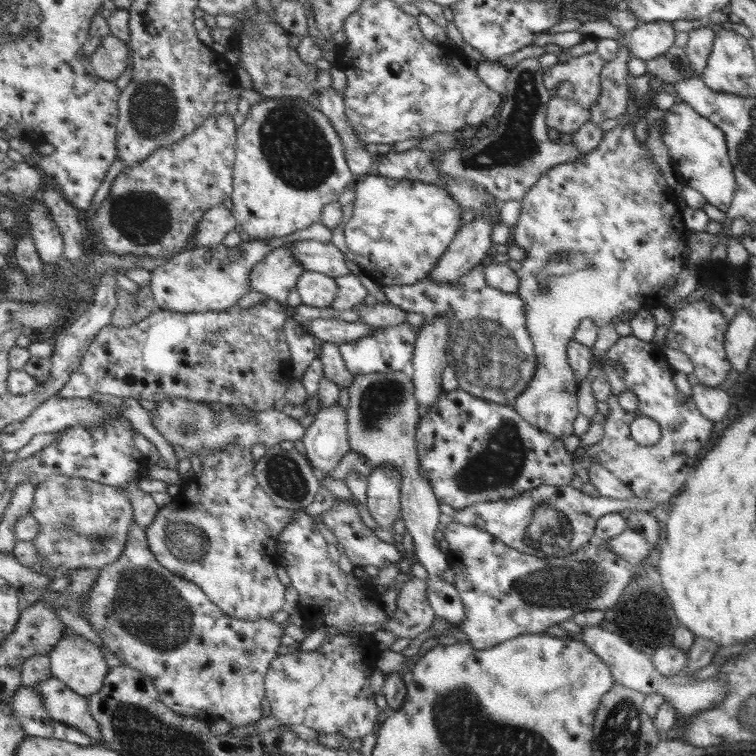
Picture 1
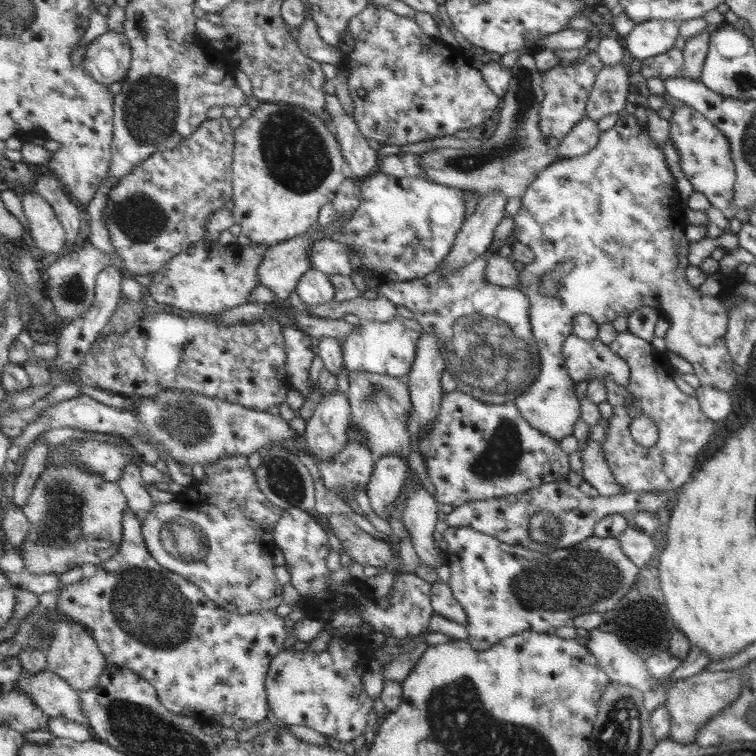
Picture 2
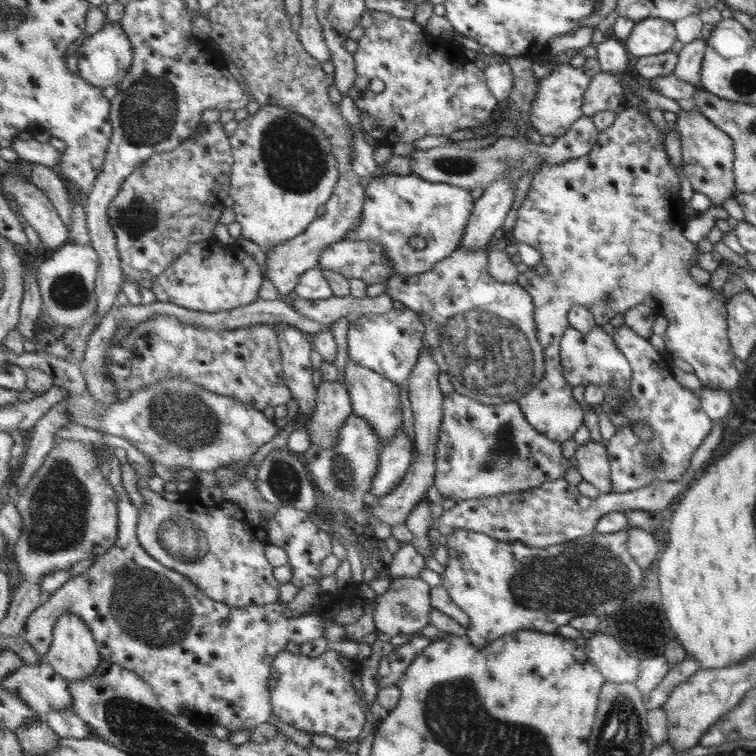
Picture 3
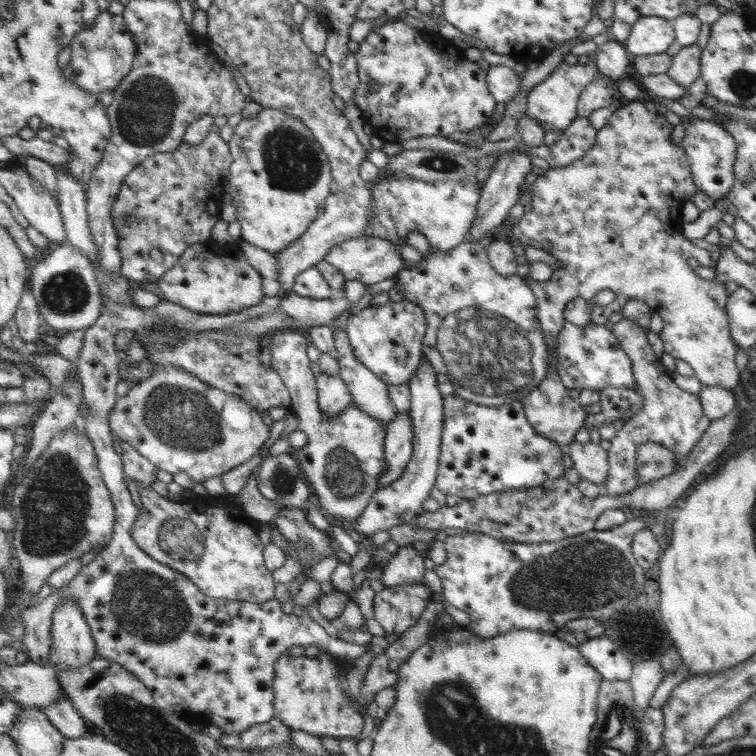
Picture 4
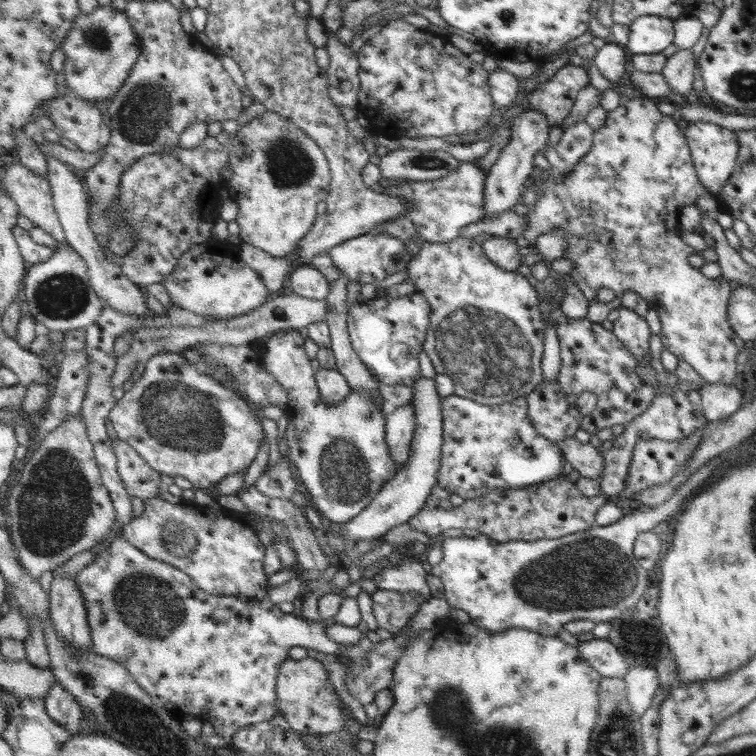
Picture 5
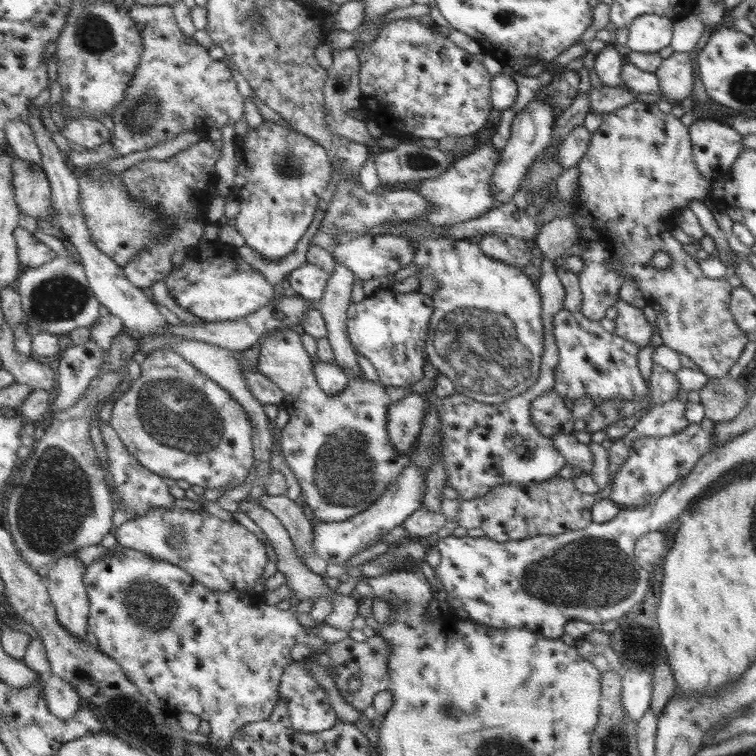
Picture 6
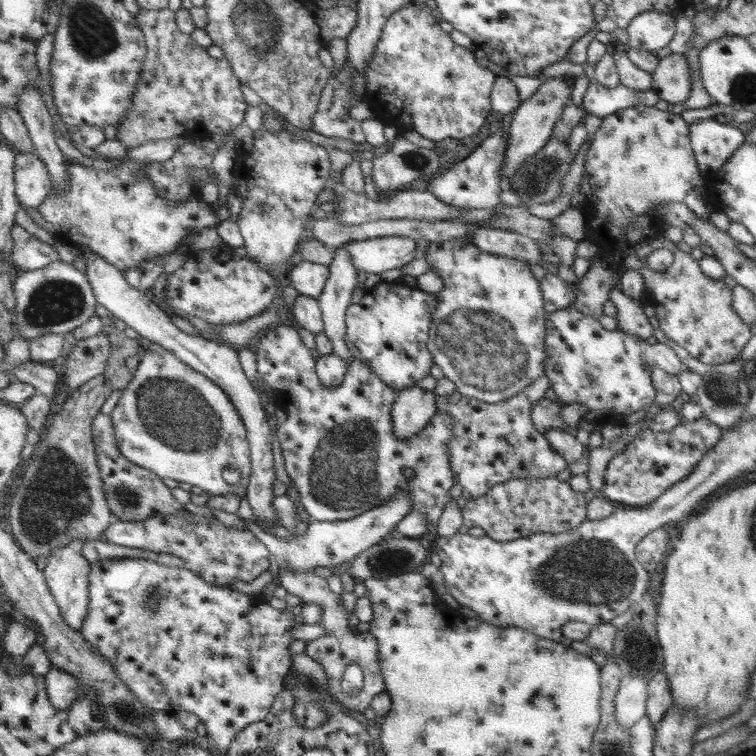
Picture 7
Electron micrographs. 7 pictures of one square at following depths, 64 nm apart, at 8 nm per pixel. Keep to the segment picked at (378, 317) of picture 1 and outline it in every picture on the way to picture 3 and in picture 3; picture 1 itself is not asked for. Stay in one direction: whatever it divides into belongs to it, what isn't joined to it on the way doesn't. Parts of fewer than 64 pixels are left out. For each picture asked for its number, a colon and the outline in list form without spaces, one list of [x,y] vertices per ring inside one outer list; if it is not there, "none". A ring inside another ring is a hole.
2: [[[377,296],[375,300],[369,298],[353,298],[353,300],[333,300],[327,304],[305,304],[311,316],[323,318],[323,320],[343,320],[347,314],[379,322],[391,322],[397,316],[395,302],[391,302],[387,296]]]
3: [[[387,292],[377,298],[365,296],[363,300],[355,300],[353,296],[333,296],[329,300],[305,300],[299,296],[297,300],[287,300],[287,302],[291,302],[291,306],[303,318],[309,318],[309,320],[315,320],[327,326],[331,326],[335,320],[347,314],[365,316],[369,312],[391,312],[393,310],[393,300]]]

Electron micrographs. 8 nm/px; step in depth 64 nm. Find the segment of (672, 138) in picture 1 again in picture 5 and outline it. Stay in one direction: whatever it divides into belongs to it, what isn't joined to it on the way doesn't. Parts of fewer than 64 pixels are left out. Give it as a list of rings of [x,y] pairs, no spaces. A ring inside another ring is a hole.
[[[689,122],[689,126],[685,128],[685,142],[689,146],[697,178],[701,180],[703,188],[707,188],[709,194],[717,196],[721,184],[725,184],[727,178],[731,178],[731,174],[737,168],[737,154],[739,154],[737,134],[711,122]]]

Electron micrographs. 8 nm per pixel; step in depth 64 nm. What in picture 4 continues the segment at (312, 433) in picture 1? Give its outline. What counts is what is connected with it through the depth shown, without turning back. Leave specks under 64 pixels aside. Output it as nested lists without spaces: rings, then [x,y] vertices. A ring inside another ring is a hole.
[[[321,372],[317,376],[317,390],[321,396],[321,410],[325,410],[327,416],[339,416],[341,410],[347,410],[353,404],[353,396],[341,374]]]

